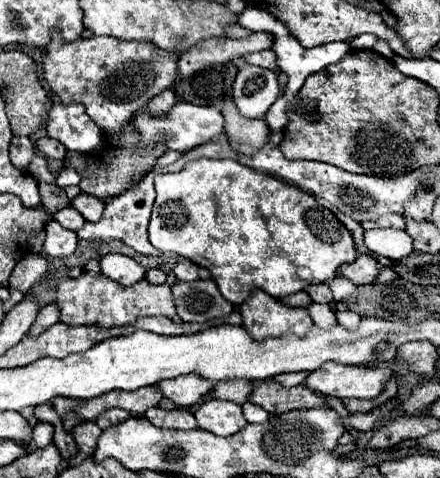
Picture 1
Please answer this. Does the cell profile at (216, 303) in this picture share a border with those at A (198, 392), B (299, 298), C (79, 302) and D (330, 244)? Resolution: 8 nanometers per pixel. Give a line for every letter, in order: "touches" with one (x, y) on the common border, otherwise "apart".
A: apart
B: apart
C: touches (173, 301)
D: touches (221, 293)

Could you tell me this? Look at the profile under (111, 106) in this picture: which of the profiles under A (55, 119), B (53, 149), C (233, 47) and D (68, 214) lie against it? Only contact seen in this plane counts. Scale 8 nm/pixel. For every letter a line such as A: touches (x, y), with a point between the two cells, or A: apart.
A: touches (85, 112)
B: apart
C: touches (177, 66)
D: apart

